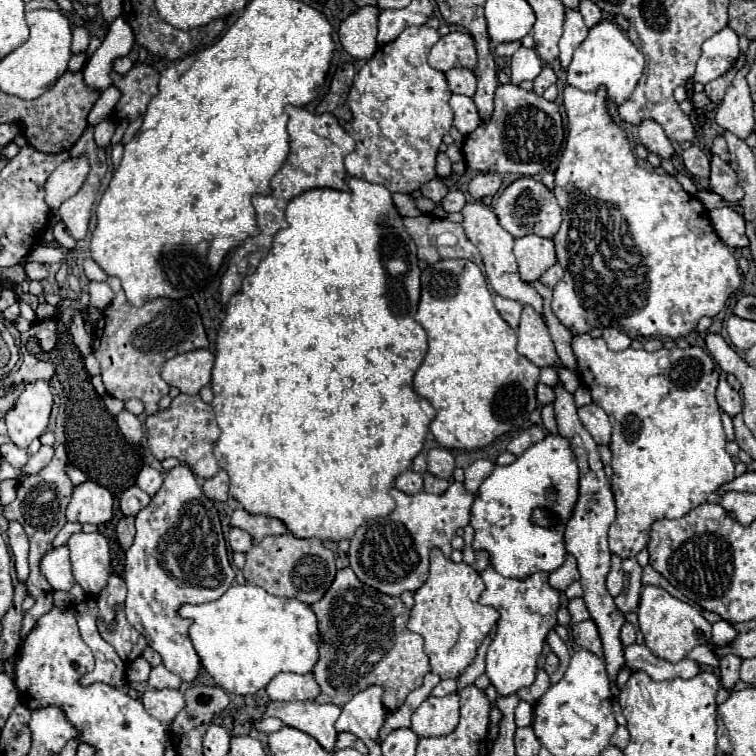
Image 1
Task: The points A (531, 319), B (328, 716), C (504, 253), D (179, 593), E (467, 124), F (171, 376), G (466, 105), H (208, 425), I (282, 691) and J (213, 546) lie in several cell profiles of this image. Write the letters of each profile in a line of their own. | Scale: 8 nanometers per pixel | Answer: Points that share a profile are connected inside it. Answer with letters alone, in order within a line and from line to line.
A
B
C
D J
E G
F
H
I

